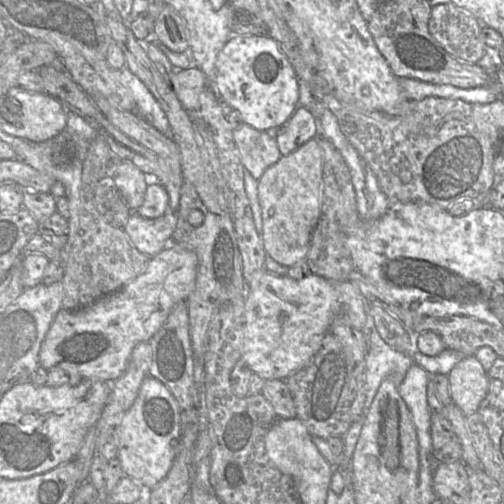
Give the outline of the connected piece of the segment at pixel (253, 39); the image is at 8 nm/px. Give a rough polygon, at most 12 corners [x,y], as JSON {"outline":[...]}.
{"outline":[[268,35],[232,36],[215,82],[242,121],[281,128],[298,77]]}

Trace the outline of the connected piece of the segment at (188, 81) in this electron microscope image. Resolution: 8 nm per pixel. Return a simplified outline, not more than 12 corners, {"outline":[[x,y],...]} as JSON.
{"outline":[[198,67],[174,68],[171,86],[188,111],[200,107],[207,77]]}

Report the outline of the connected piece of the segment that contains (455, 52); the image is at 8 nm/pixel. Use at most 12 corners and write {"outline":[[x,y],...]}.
{"outline":[[453,3],[432,6],[428,28],[454,58],[486,54],[481,21]]}

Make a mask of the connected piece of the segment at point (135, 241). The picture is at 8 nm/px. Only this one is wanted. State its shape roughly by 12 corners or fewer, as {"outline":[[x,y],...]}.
{"outline":[[132,212],[123,228],[153,257],[170,244],[174,213],[145,218]]}

